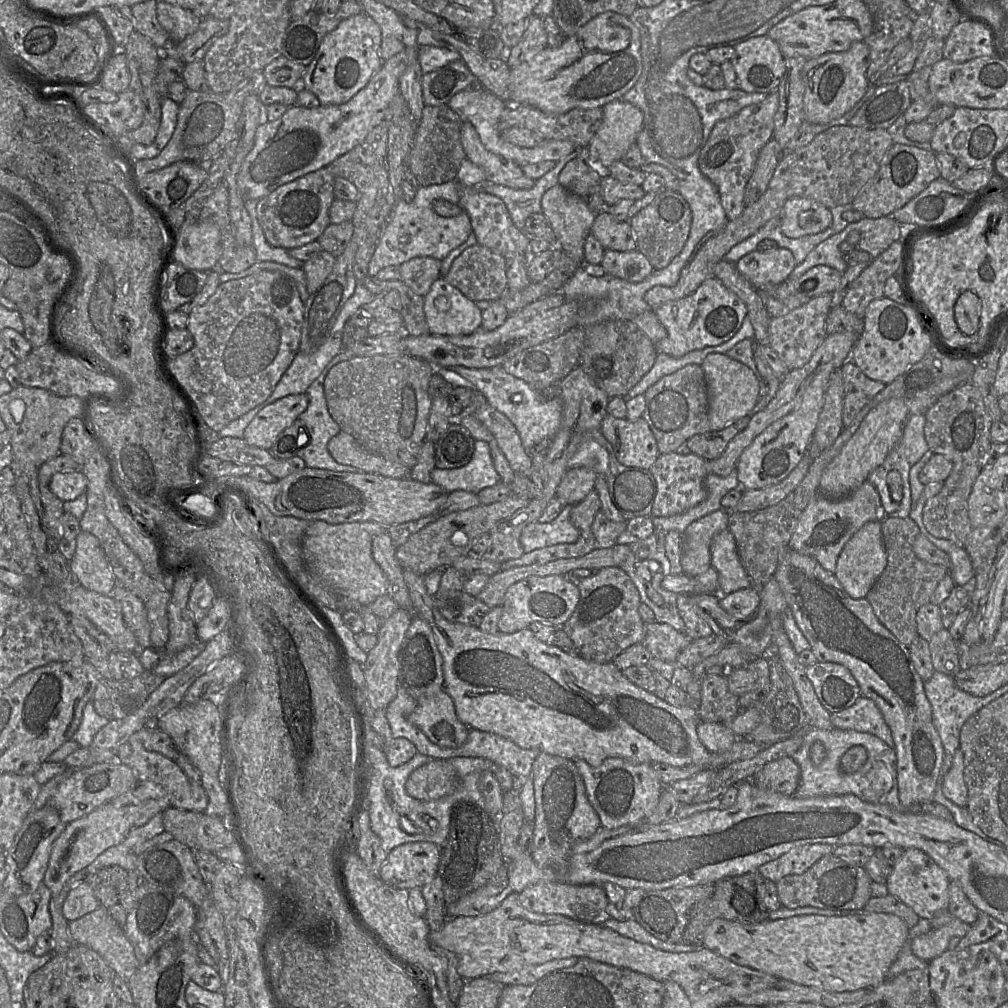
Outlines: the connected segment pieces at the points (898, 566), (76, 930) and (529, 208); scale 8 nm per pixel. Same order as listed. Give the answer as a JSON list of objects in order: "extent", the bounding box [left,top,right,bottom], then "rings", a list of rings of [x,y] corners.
[{"extent":[866,517,949,647],"rings":[[[888,517],[881,523],[881,531],[887,553],[887,566],[866,595],[866,599],[878,620],[902,644],[909,647],[919,637],[916,623],[918,610],[930,603],[939,582],[949,575],[949,569],[917,558],[913,544],[920,534],[920,529],[910,517]]]},{"extent":[69,906,139,982],"rings":[[[100,906],[93,912],[69,922],[69,933],[75,944],[85,945],[96,951],[123,980],[128,982],[138,969],[139,962],[124,927],[112,918],[107,908]]]},{"extent":[478,148,580,231],"rings":[[[576,148],[571,154],[562,158],[556,166],[535,180],[532,188],[527,190],[512,189],[506,186],[484,181],[478,187],[491,195],[500,198],[506,205],[514,225],[523,231],[527,218],[536,213],[542,213],[541,201],[544,193],[559,184],[558,176],[565,165],[576,158],[580,149]]]}]

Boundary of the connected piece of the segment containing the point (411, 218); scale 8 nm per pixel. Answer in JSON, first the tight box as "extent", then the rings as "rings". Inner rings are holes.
{"extent":[368,182,478,277],"rings":[[[452,182],[430,186],[420,186],[411,202],[400,198],[390,214],[384,231],[379,238],[373,256],[369,262],[368,275],[376,277],[378,272],[388,266],[400,266],[415,257],[432,257],[442,261],[441,277],[449,272],[453,261],[468,247],[478,244],[473,233],[468,214],[462,211],[458,216],[442,217],[433,209],[436,200],[444,199],[458,204],[460,196],[454,194]],[[409,236],[409,242],[402,244],[400,237]]]}

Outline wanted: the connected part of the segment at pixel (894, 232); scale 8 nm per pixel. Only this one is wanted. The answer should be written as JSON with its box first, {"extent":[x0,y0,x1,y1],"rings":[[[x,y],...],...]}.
{"extent":[846,215,901,258],"rings":[[[891,215],[877,219],[864,217],[858,222],[849,223],[847,226],[846,238],[851,231],[858,231],[860,241],[857,247],[868,252],[872,258],[878,257],[901,237],[901,224]]]}

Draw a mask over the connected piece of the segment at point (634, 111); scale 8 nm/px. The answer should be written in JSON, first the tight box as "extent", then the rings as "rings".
{"extent":[588,98,643,170],"rings":[[[622,98],[604,105],[602,123],[588,145],[592,163],[599,169],[606,170],[613,162],[621,160],[629,147],[636,143],[636,138],[643,126],[643,112],[635,105]]]}

